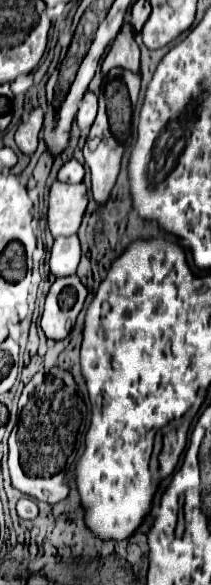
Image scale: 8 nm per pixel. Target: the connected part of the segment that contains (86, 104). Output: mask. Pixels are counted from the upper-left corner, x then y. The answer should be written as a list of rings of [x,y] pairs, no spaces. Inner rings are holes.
[[[87,90],[81,104],[79,104],[79,112],[77,112],[77,124],[79,128],[87,128],[93,124],[97,116],[97,94]]]

